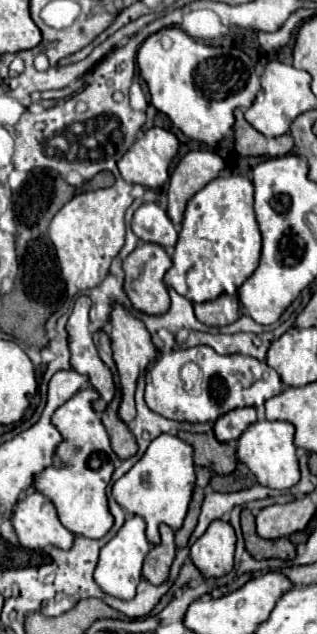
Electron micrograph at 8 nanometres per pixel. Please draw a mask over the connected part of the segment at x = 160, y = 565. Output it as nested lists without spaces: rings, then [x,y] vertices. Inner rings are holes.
[[[159,526],[159,534],[161,534],[161,542],[149,550],[149,554],[143,562],[143,566],[145,566],[143,574],[151,584],[165,582],[165,578],[169,574],[169,566],[175,558],[175,550],[177,550],[175,540],[173,540],[173,530],[169,526]]]

